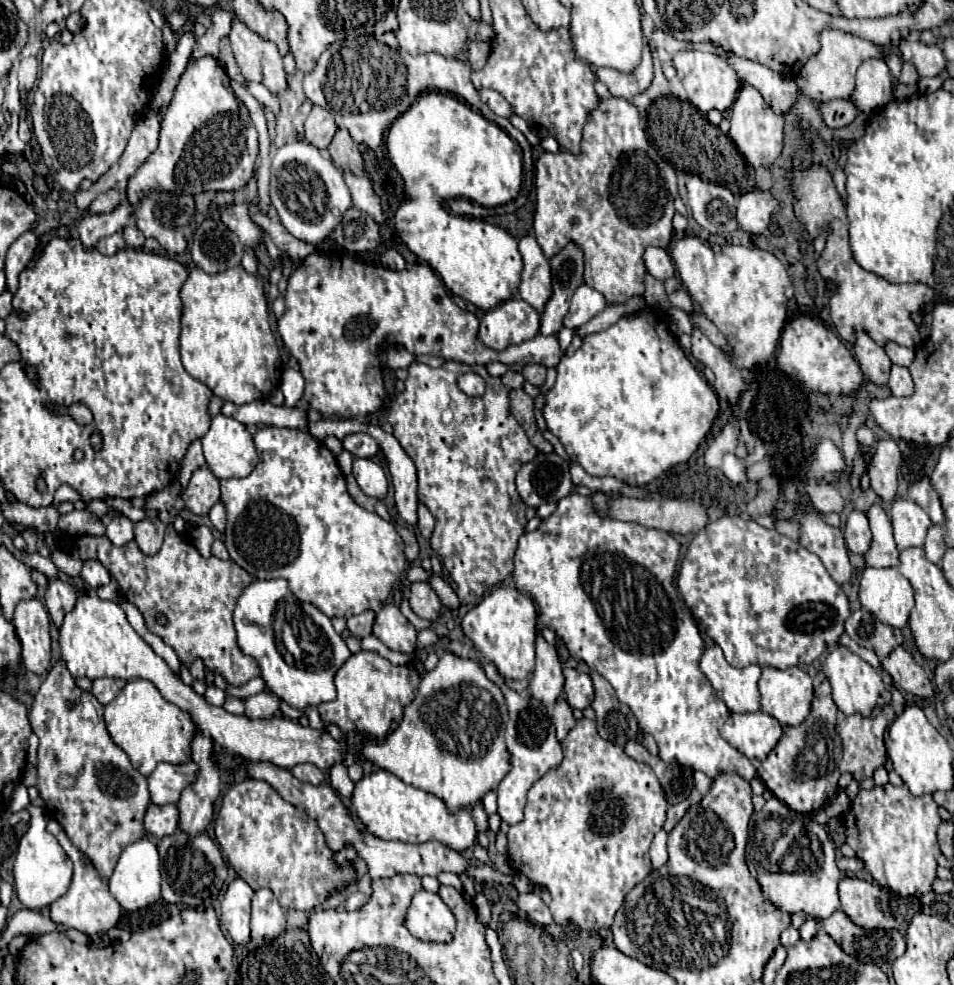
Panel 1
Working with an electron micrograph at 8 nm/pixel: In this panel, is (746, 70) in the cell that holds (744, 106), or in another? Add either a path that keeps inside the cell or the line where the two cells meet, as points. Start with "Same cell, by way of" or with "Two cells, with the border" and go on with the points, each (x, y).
Two cells, with the border (742, 84), (756, 87), (761, 92), (761, 95), (764, 95), (765, 101), (777, 113), (786, 114)

